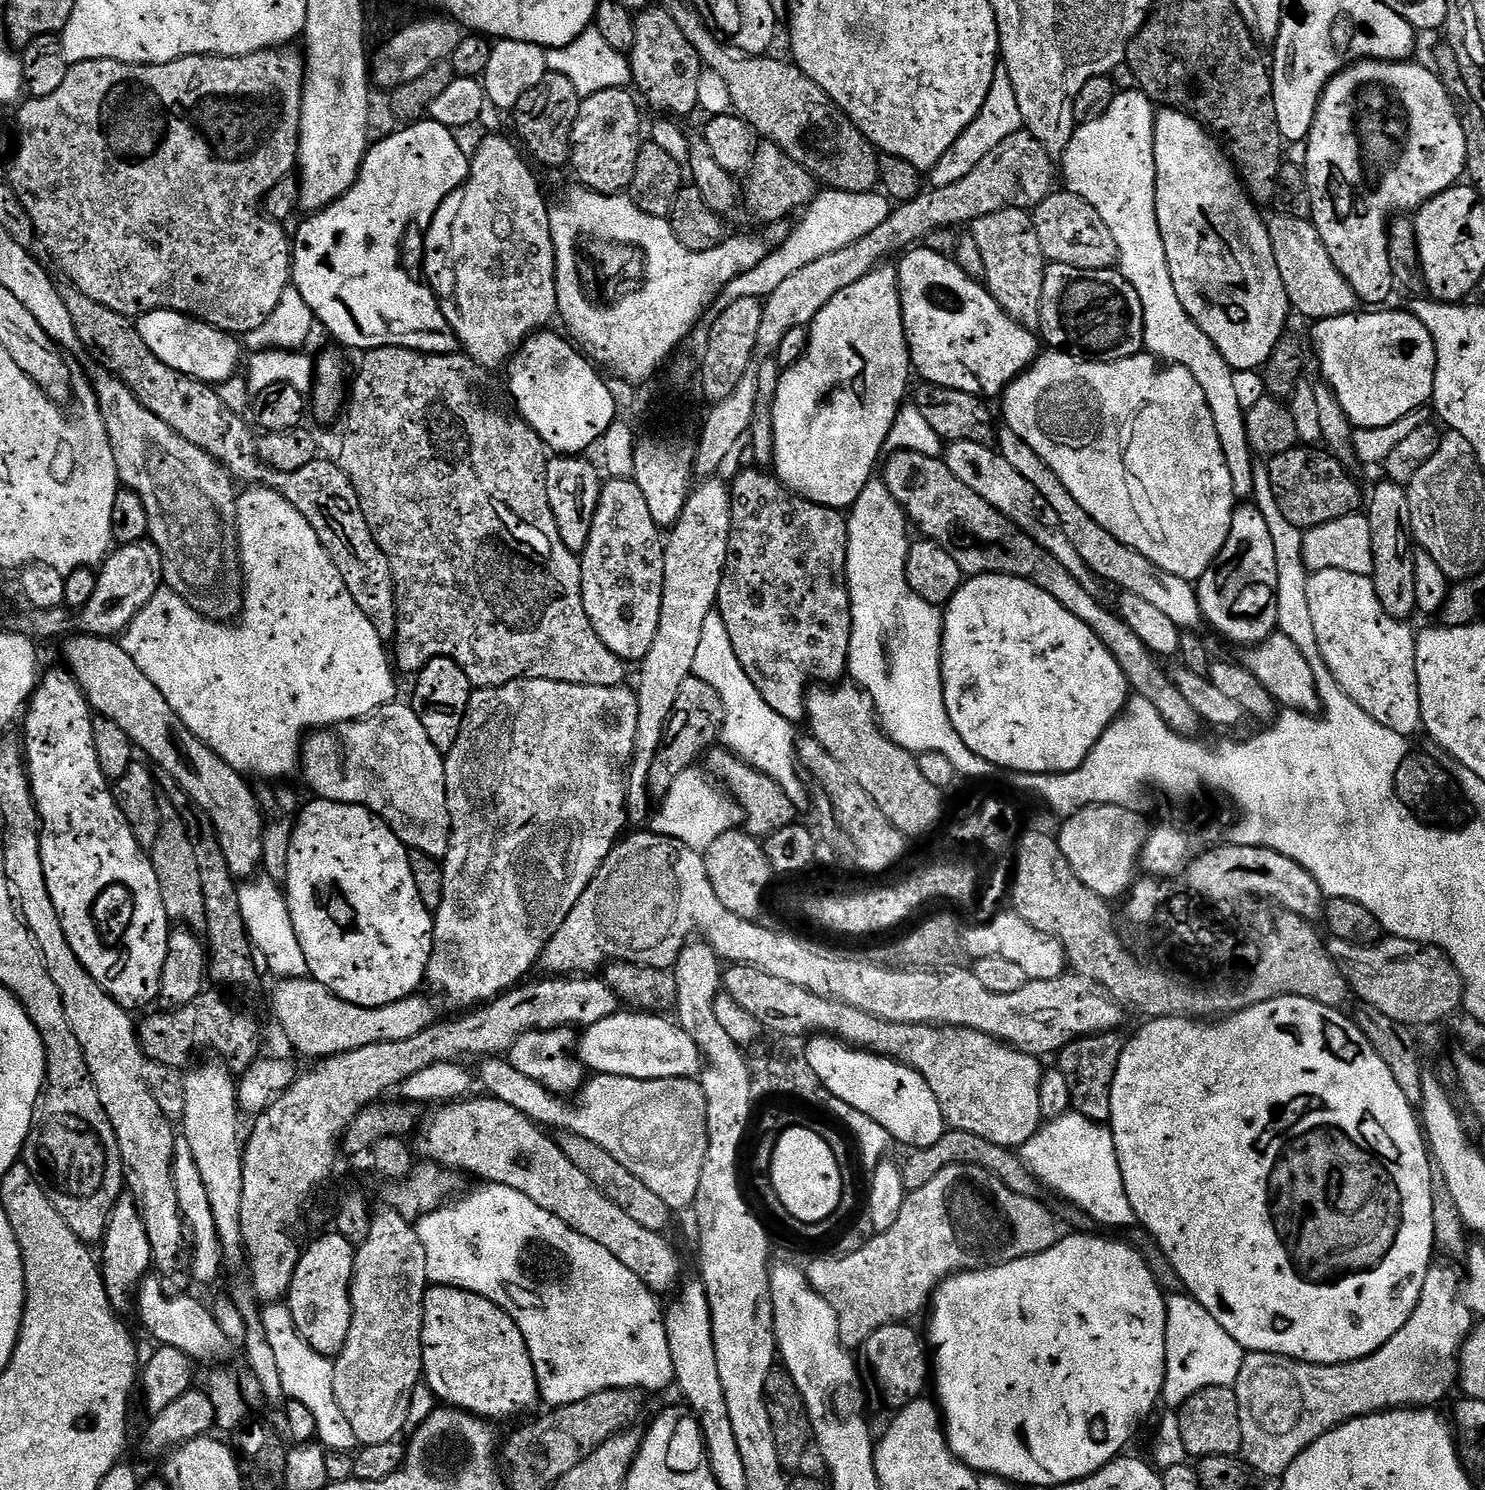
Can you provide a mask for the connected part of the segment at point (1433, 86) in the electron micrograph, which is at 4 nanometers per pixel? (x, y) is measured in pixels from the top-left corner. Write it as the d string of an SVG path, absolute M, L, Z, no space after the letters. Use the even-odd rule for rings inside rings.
M1365 60L1353 62L1336 76L1333 76L1324 88L1320 101L1316 107L1316 117L1308 131L1309 154L1303 167L1304 179L1307 180L1307 203L1312 203L1310 219L1315 224L1326 250L1330 250L1330 258L1334 266L1346 278L1354 290L1357 301L1366 303L1368 306L1380 306L1384 299L1394 289L1392 271L1390 270L1390 254L1388 253L1388 221L1397 214L1415 213L1427 200L1433 200L1438 194L1442 194L1448 188L1457 183L1456 180L1465 175L1466 166L1466 138L1462 134L1462 122L1456 113L1456 106L1452 102L1452 95L1446 90L1446 86L1440 81L1431 67L1423 68L1420 64L1413 62L1401 62L1398 60Z

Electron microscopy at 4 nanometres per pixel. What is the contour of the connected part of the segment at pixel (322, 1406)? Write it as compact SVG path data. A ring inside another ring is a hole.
M282 1302L267 1305L262 1312L264 1332L267 1340L278 1358L278 1370L282 1374L282 1386L291 1399L302 1402L314 1414L317 1422L315 1439L325 1449L351 1453L357 1447L354 1430L350 1430L350 1422L346 1422L346 1414L338 1406L334 1398L334 1382L332 1381L333 1361L323 1356L307 1344L296 1330L292 1321L292 1312Z

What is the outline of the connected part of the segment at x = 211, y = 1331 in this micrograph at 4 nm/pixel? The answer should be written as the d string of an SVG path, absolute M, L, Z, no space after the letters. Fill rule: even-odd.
M154 1276L145 1277L136 1293L136 1311L143 1326L159 1345L180 1349L194 1362L206 1362L226 1355L232 1348L217 1322L213 1311L190 1296L168 1296L163 1286Z

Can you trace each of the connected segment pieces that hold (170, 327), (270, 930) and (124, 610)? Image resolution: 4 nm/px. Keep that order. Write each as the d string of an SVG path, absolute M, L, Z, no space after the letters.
M159 308L148 312L135 321L138 334L142 334L142 342L150 346L150 350L170 370L178 370L182 374L201 380L203 384L219 386L225 380L237 375L236 367L241 367L240 348L242 344L233 333L223 332L184 312L175 312L173 308Z
M260 874L255 878L245 879L239 885L239 890L242 922L262 964L264 959L265 966L280 980L305 979L308 976L306 954L302 954L298 934L294 934L294 922L290 918L288 898L283 887L265 874Z
M150 538L119 545L99 565L94 594L90 594L90 602L75 613L76 624L80 627L77 629L89 636L119 637L137 613L147 606L150 598L161 591L163 584L162 554Z

